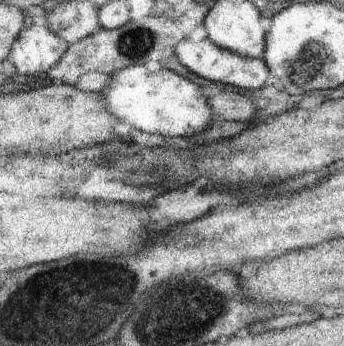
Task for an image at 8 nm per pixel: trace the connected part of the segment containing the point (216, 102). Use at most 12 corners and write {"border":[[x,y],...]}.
{"border":[[237,89],[206,98],[214,115],[255,121],[255,102]]}

